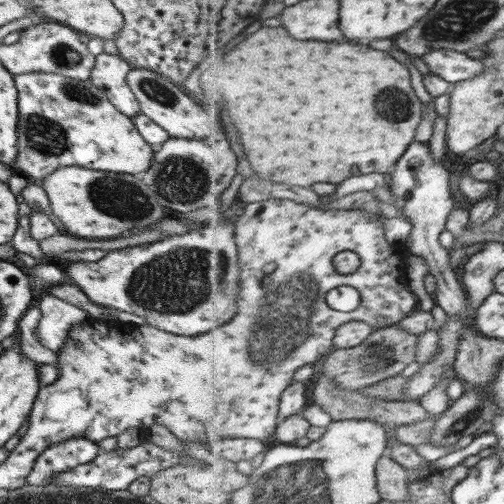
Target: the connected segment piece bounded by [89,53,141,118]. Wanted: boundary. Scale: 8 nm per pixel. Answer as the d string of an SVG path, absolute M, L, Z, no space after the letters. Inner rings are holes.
M103 53L95 56L95 65L89 78L118 111L130 118L141 113L140 104L126 80L131 68L131 64L122 57Z

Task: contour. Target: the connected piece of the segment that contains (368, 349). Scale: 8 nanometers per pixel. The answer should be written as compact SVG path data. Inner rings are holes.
M392 325L377 331L360 346L350 349L336 349L328 356L323 374L334 382L339 382L348 390L363 390L398 376L404 368L418 361L418 343L420 335L410 334L403 326Z

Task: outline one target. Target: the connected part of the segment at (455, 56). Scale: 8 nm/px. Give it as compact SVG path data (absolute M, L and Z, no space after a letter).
M438 49L423 57L424 62L432 72L455 85L464 80L474 80L489 71L489 64L472 58L468 54L460 53L455 49Z

